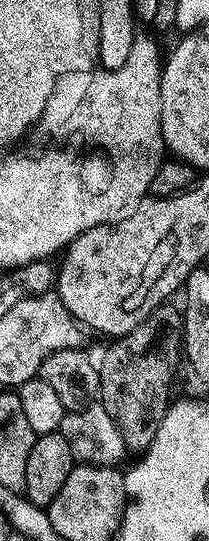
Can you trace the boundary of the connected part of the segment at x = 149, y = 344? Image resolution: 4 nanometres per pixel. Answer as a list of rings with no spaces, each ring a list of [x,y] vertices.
[[[162,305],[157,308],[157,310],[152,311],[151,314],[146,317],[142,323],[139,325],[135,325],[135,329],[131,329],[126,333],[126,335],[116,336],[112,340],[113,343],[109,348],[106,349],[105,352],[102,353],[101,359],[99,355],[99,362],[97,363],[97,372],[99,373],[99,385],[101,386],[99,392],[99,405],[103,409],[107,409],[107,413],[112,417],[115,421],[115,425],[119,429],[119,437],[123,437],[123,445],[125,446],[126,452],[133,453],[133,451],[137,451],[136,453],[144,453],[145,450],[151,445],[151,441],[155,441],[155,433],[159,433],[159,425],[163,421],[163,417],[165,416],[166,411],[169,410],[169,404],[171,402],[171,396],[169,396],[169,386],[173,383],[173,370],[177,367],[177,355],[179,359],[179,352],[183,347],[183,315],[180,310],[177,311],[173,307],[169,307],[170,305]]]

